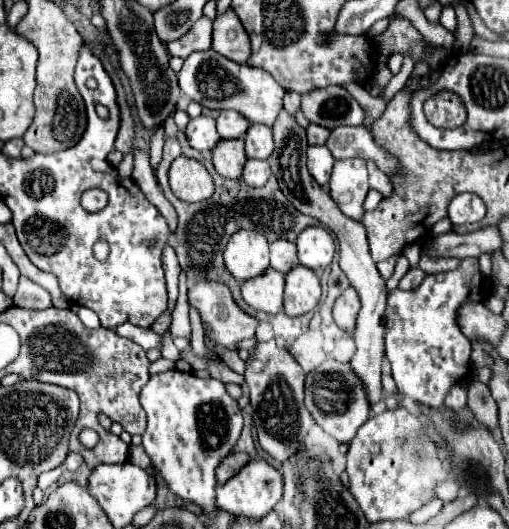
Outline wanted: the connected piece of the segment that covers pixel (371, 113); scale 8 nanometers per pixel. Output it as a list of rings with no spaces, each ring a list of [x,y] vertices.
[[[348,82],[348,84],[344,84],[344,88],[362,104],[362,108],[366,110],[366,120],[364,120],[364,126],[366,128],[370,128],[372,126],[372,122],[384,112],[384,108],[386,108],[386,102],[384,100],[380,100],[380,98],[374,98],[374,96],[370,96],[360,84],[356,84],[356,82]]]

